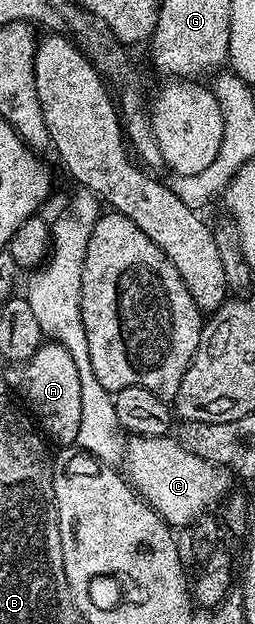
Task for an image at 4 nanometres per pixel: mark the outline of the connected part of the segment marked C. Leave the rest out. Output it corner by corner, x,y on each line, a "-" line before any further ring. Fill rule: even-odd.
130,435
123,444
123,475
134,492
149,507
160,514
161,519
174,529
192,526
210,510
222,503
230,491
228,468
210,464
199,454
187,450
180,440
172,435
135,436

